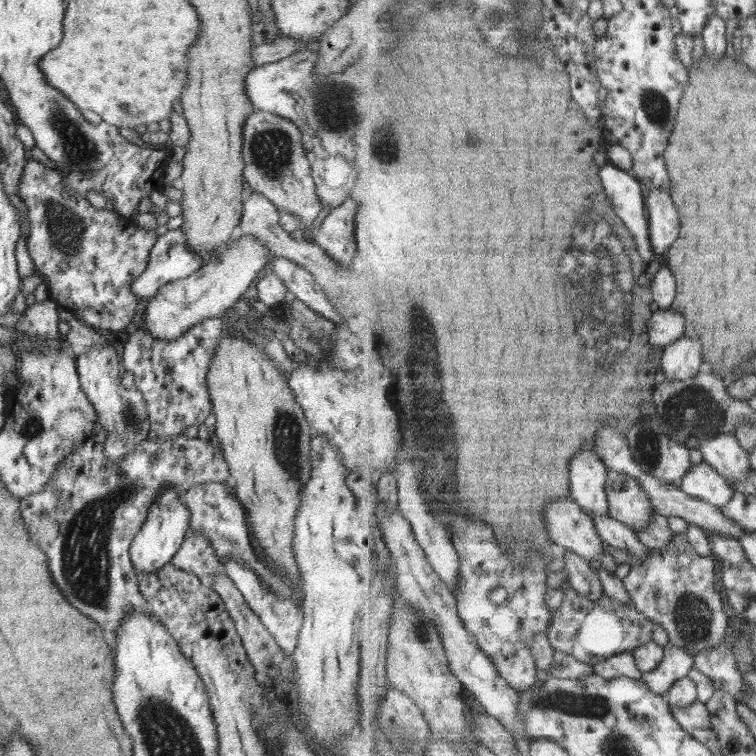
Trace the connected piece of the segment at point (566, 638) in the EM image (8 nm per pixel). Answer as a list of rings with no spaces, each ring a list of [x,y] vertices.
[[[566,581],[561,588],[566,592],[566,601],[555,610],[549,634],[558,651],[566,651],[580,660],[597,665],[623,652],[634,652],[636,648],[652,641],[664,646],[671,643],[671,632],[664,624],[656,622],[636,605],[619,601],[612,595],[594,600],[582,595],[571,581]]]

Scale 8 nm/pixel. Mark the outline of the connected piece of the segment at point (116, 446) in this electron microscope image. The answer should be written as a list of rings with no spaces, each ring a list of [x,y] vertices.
[[[113,339],[110,344],[103,346],[90,346],[87,352],[77,356],[76,366],[80,381],[80,388],[88,402],[98,411],[98,430],[106,431],[106,442],[104,451],[112,465],[116,465],[126,453],[132,451],[138,443],[148,438],[148,410],[146,402],[140,394],[134,392],[124,392],[120,376],[120,358],[118,356],[119,345]]]

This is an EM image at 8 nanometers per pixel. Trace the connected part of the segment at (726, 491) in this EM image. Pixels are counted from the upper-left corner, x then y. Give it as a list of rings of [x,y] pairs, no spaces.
[[[706,460],[692,467],[681,485],[686,492],[722,508],[728,505],[737,493],[732,482]]]

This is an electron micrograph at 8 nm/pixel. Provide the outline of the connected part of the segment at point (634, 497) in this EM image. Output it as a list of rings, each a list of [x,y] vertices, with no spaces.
[[[610,469],[607,489],[613,517],[632,525],[638,531],[646,529],[656,519],[659,510],[636,476]]]

